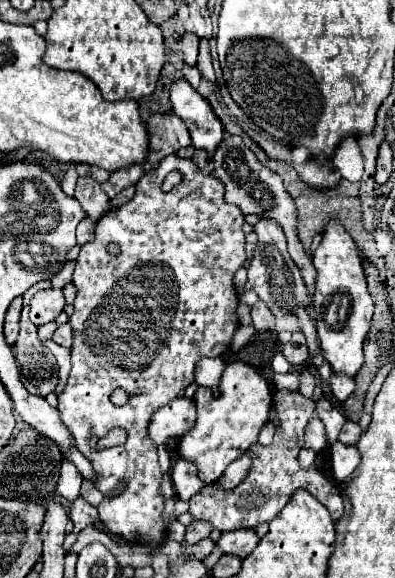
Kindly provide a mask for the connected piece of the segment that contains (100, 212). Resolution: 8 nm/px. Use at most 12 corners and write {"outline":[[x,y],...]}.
{"outline":[[79,177],[75,197],[89,219],[107,213],[109,197],[93,177]]}

